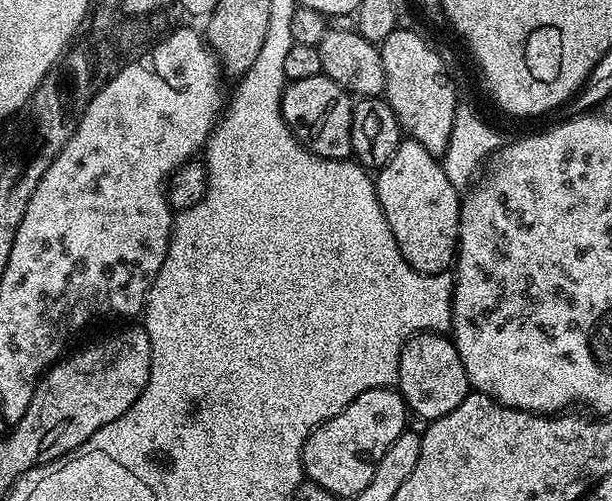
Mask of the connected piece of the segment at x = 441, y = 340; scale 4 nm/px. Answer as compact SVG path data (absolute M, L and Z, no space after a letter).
M418 332L406 341L398 358L396 387L411 414L426 419L428 423L456 409L471 390L459 351L453 340L441 332Z

